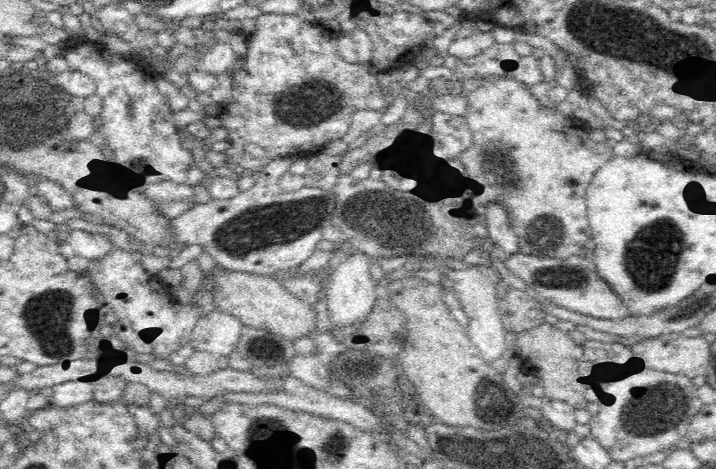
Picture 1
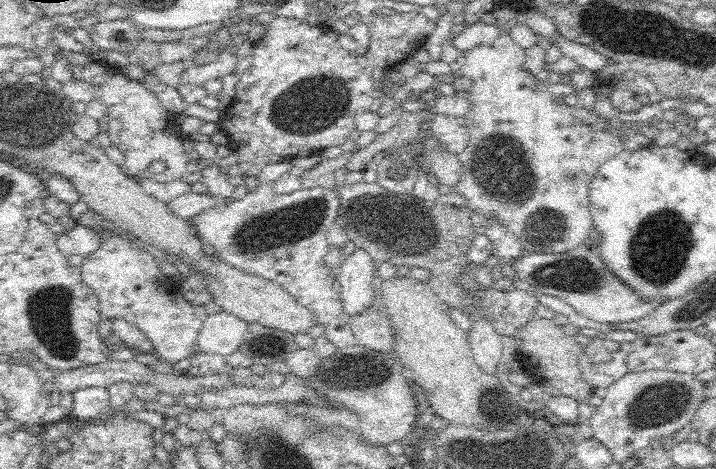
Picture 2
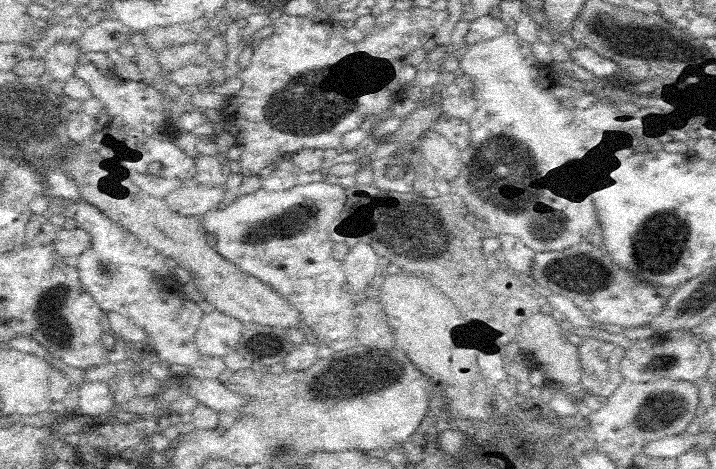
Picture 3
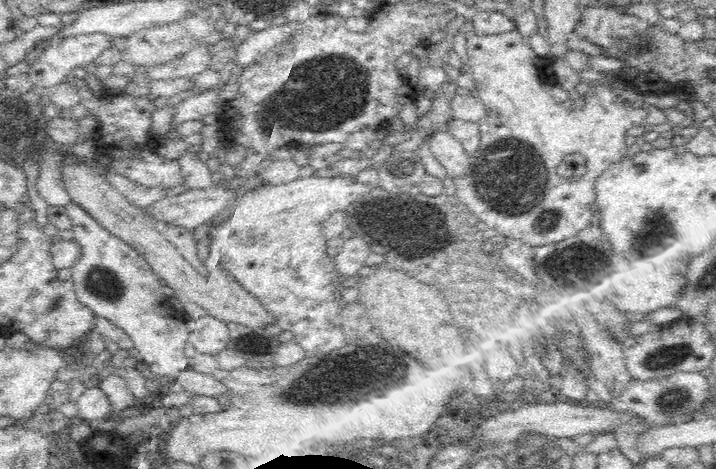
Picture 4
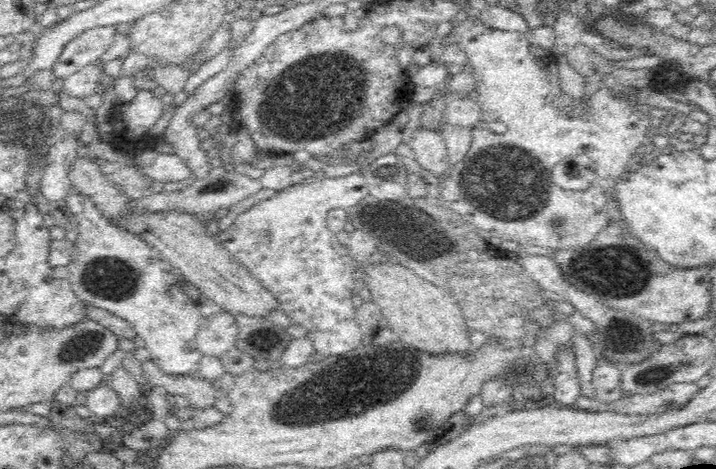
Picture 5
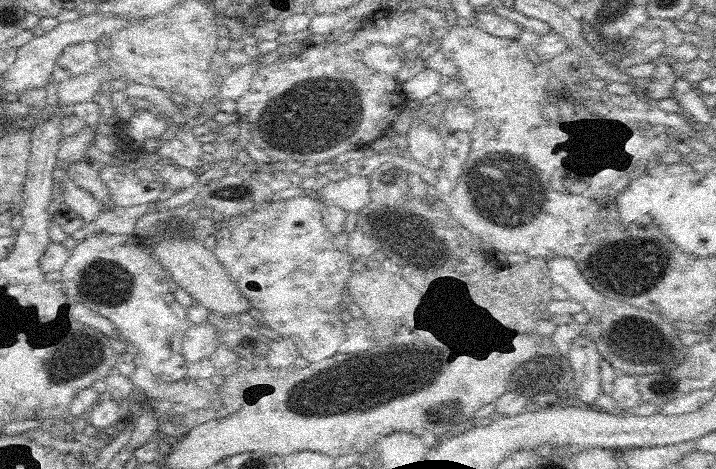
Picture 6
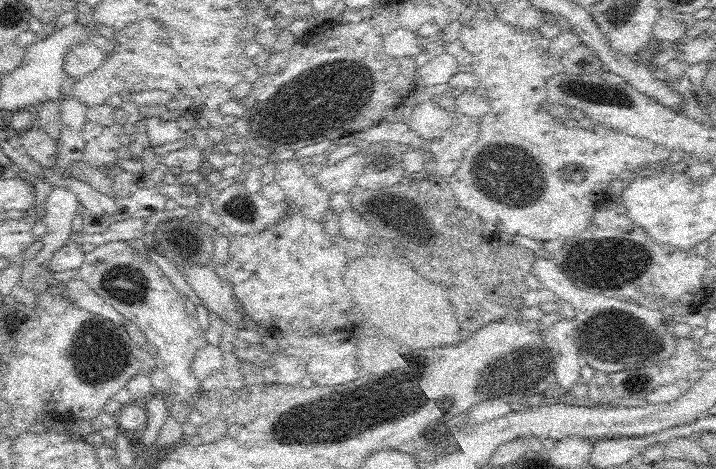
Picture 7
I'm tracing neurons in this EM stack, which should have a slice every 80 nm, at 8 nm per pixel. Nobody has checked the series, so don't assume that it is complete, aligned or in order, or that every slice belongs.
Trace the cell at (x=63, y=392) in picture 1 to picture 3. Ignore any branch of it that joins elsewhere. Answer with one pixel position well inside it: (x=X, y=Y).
(x=95, y=400)

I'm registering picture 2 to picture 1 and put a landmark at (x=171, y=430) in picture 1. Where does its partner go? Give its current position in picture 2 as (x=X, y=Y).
(x=176, y=431)

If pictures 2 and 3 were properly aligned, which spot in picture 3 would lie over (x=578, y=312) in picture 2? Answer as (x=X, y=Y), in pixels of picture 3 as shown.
(x=576, y=310)

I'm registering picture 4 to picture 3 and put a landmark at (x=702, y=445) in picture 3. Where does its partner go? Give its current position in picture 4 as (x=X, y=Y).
(x=715, y=435)

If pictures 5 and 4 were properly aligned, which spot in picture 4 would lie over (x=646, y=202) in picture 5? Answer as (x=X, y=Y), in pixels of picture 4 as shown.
(x=632, y=199)

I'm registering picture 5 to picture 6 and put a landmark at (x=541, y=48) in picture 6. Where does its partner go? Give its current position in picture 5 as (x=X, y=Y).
(x=558, y=40)

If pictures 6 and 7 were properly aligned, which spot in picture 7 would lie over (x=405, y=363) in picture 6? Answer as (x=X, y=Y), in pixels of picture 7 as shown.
(x=392, y=386)

